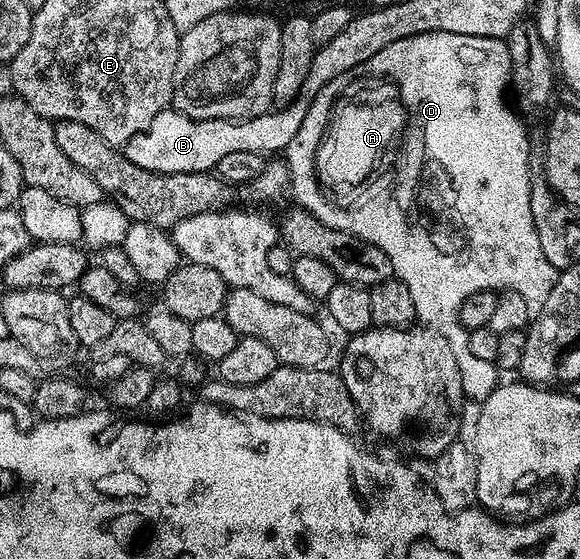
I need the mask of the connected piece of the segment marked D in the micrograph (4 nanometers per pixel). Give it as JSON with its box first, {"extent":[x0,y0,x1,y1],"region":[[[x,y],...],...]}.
{"extent":[283,32,559,335],"region":[[[427,32],[419,36],[407,36],[403,40],[395,40],[395,44],[391,44],[381,53],[371,56],[371,60],[365,62],[363,68],[374,73],[377,70],[385,70],[385,74],[396,76],[398,81],[401,81],[405,102],[408,103],[406,128],[409,134],[409,146],[405,146],[405,162],[401,162],[401,174],[397,174],[397,182],[389,182],[389,186],[385,186],[385,190],[377,190],[377,194],[373,194],[373,198],[369,198],[369,202],[365,202],[365,206],[361,206],[361,210],[353,210],[353,214],[333,214],[332,205],[326,205],[325,202],[322,202],[321,194],[317,194],[317,186],[313,186],[317,171],[315,156],[318,154],[325,129],[329,126],[329,114],[333,110],[333,101],[343,90],[342,79],[336,78],[326,84],[311,100],[311,104],[307,108],[307,116],[303,116],[303,124],[299,124],[299,132],[295,132],[291,144],[287,144],[287,148],[283,151],[283,161],[289,169],[291,198],[293,194],[294,200],[297,201],[294,203],[300,209],[311,212],[320,223],[327,227],[335,228],[337,231],[347,231],[348,234],[363,239],[365,242],[371,242],[387,253],[387,258],[393,265],[394,277],[407,285],[407,290],[411,293],[417,313],[417,322],[422,326],[428,326],[430,330],[438,330],[440,334],[448,335],[450,333],[449,326],[456,327],[458,325],[457,314],[461,311],[461,305],[467,300],[467,296],[480,290],[496,290],[498,292],[514,290],[519,292],[519,296],[523,296],[531,316],[540,314],[551,294],[551,288],[557,282],[559,271],[548,263],[547,256],[543,256],[543,247],[539,244],[539,235],[536,234],[535,224],[531,220],[529,138],[525,135],[524,124],[517,119],[518,111],[512,105],[509,107],[505,103],[505,90],[507,94],[510,89],[509,73],[511,72],[511,58],[508,56],[506,43],[499,38],[463,36],[455,32]]]}

